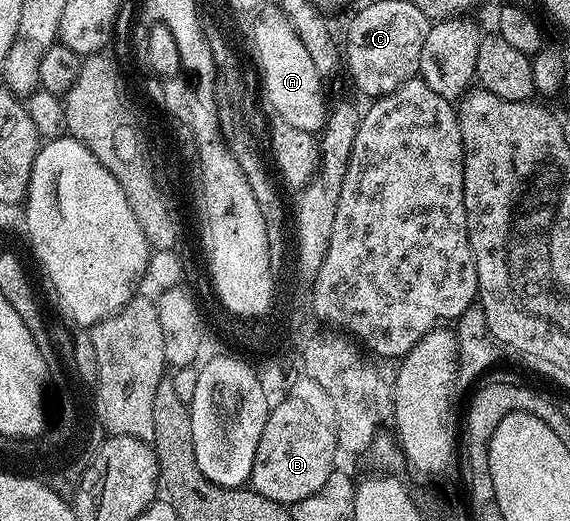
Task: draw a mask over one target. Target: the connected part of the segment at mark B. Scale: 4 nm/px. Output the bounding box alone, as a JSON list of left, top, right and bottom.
[250,397,338,505]

